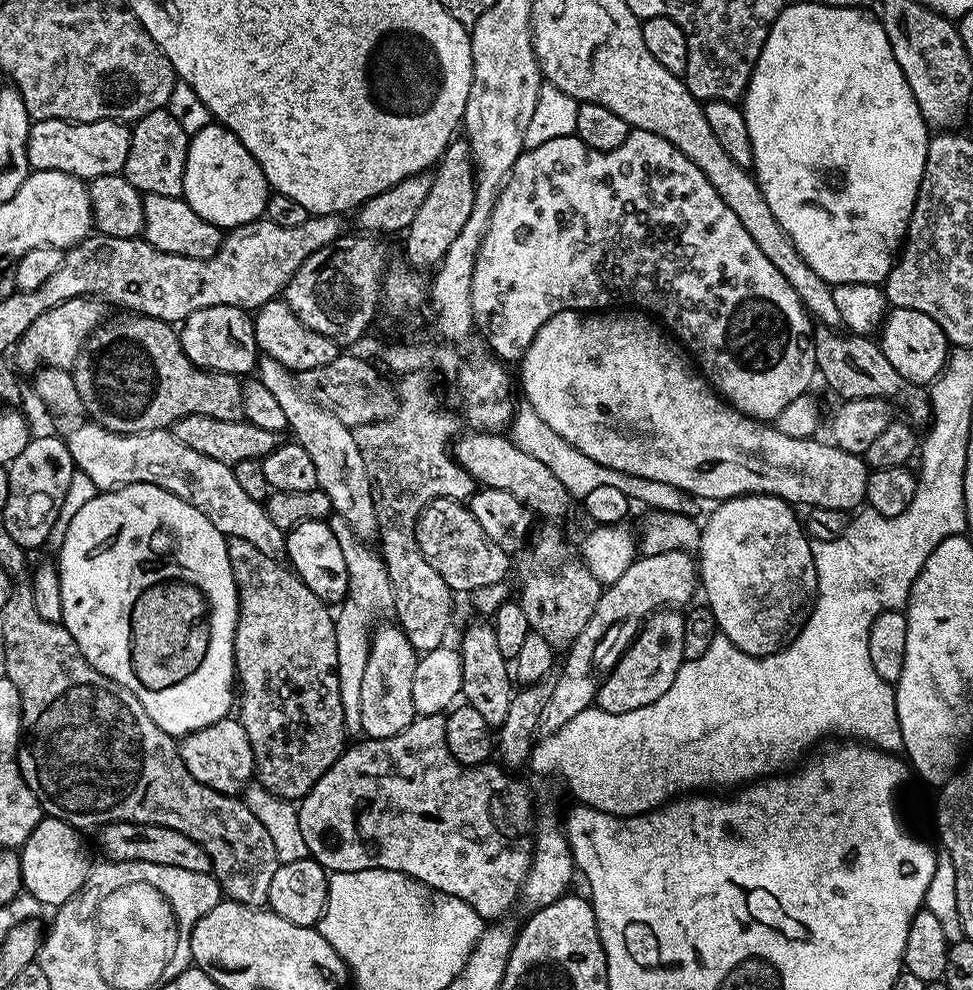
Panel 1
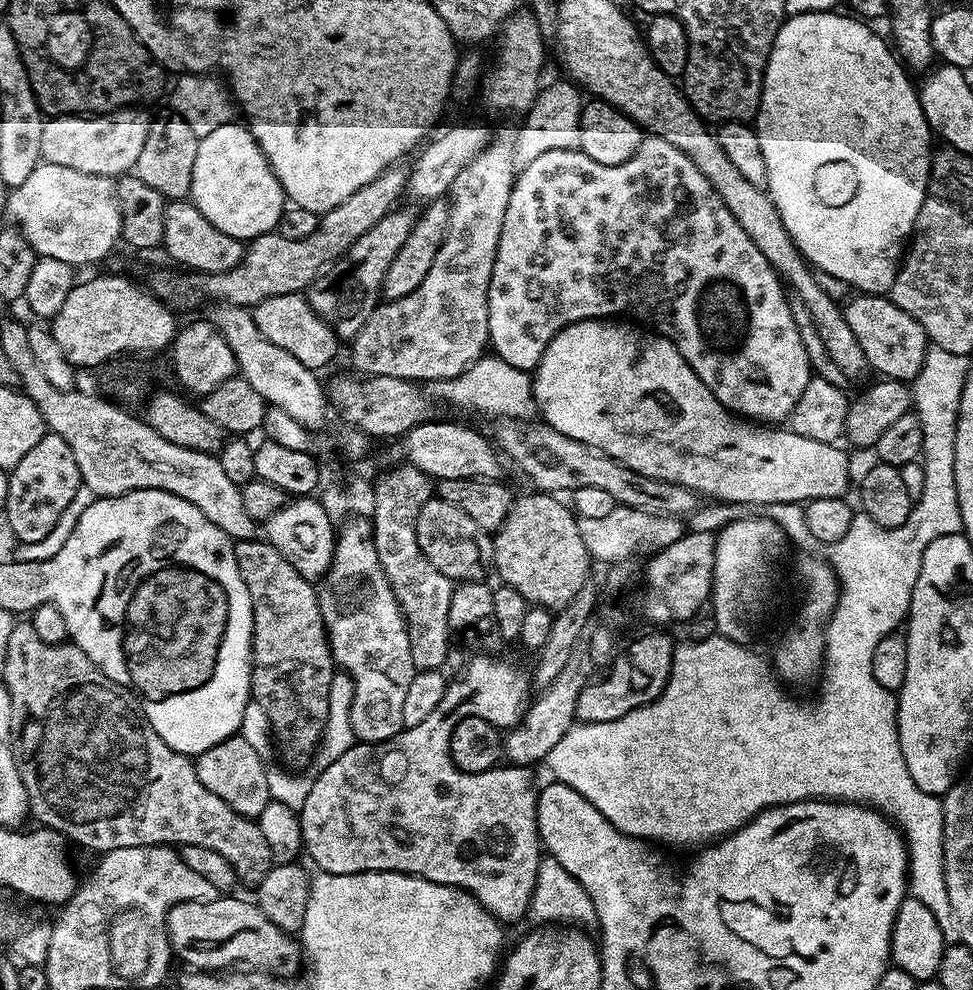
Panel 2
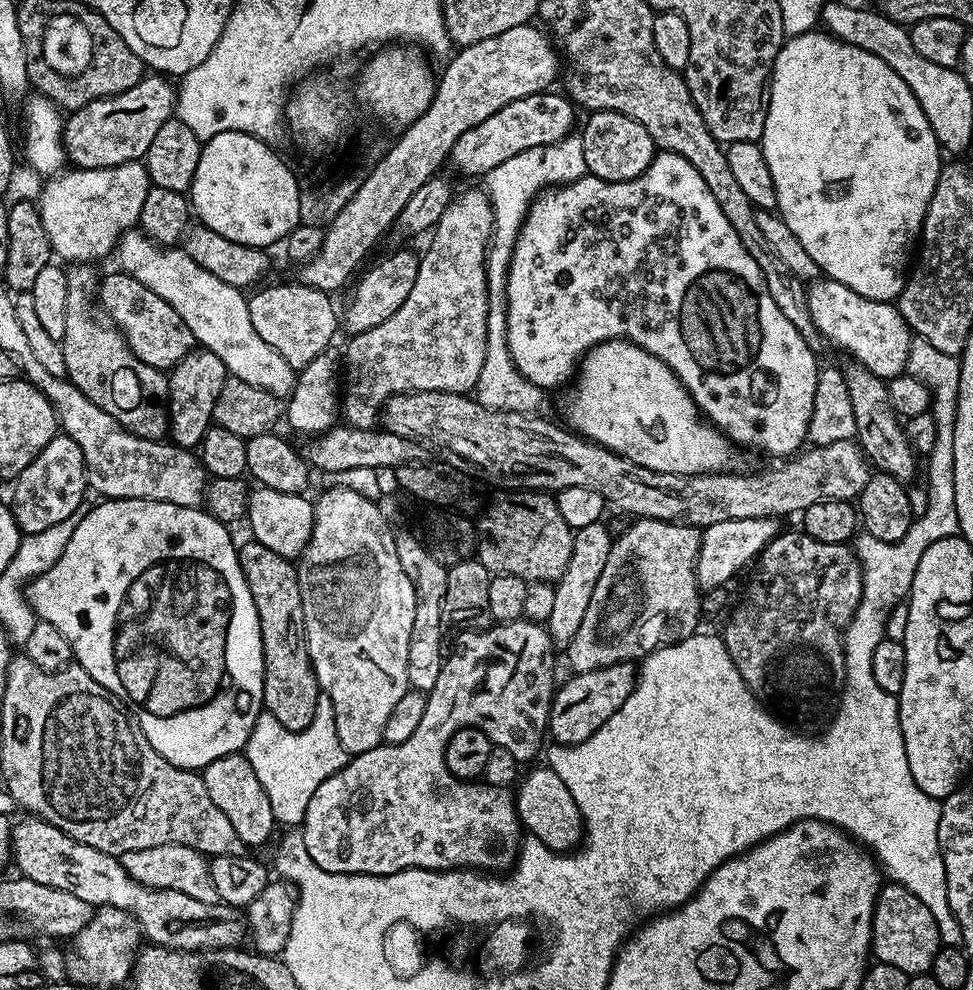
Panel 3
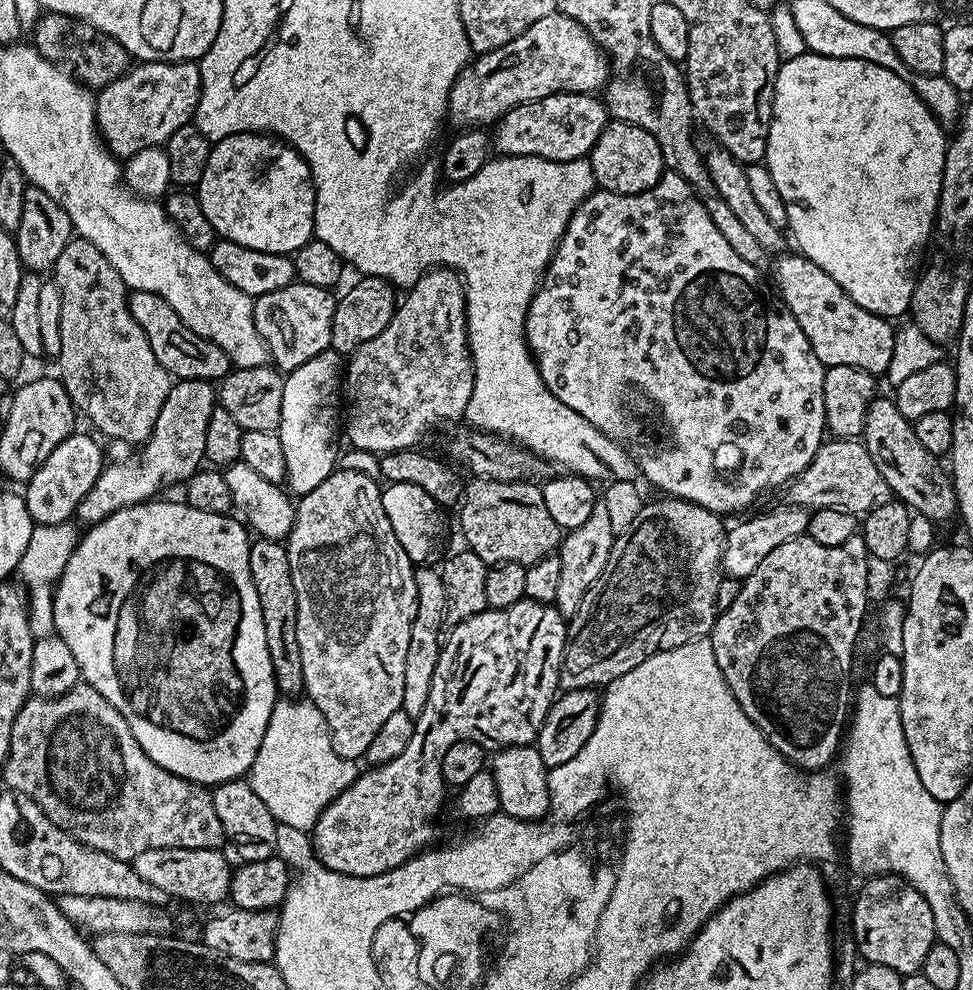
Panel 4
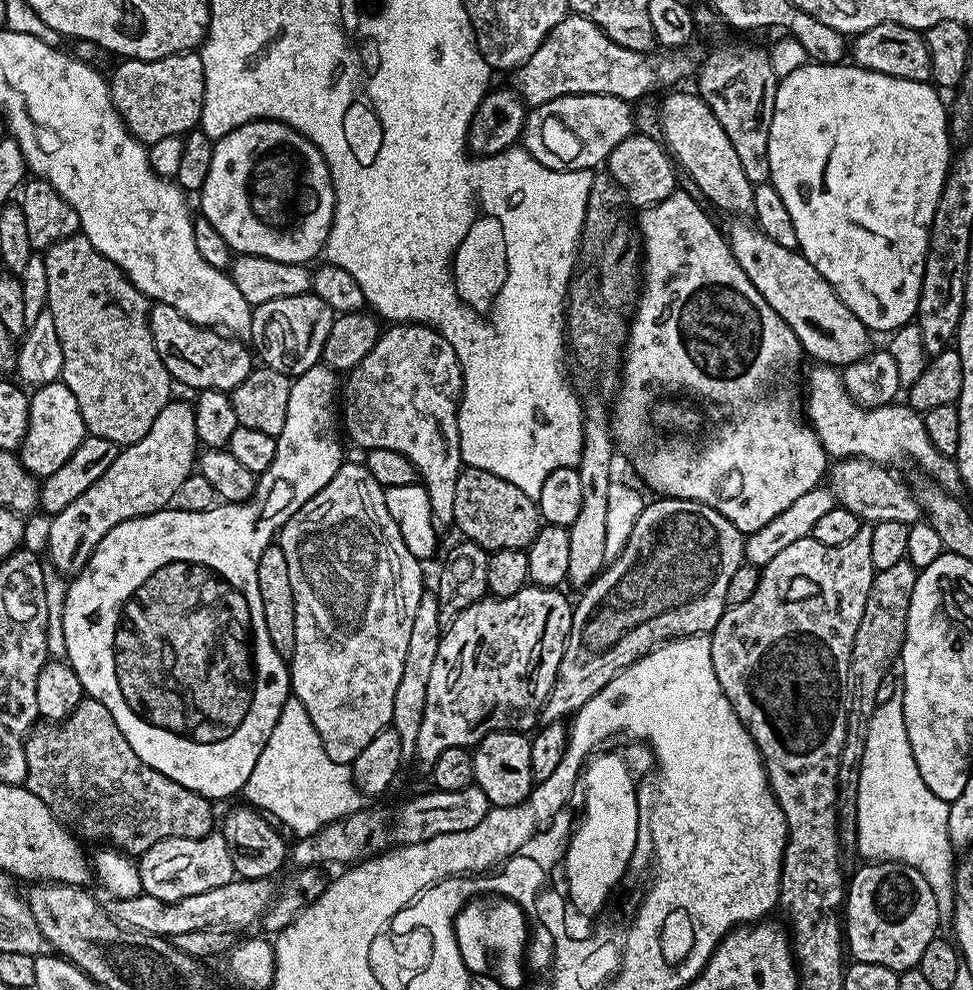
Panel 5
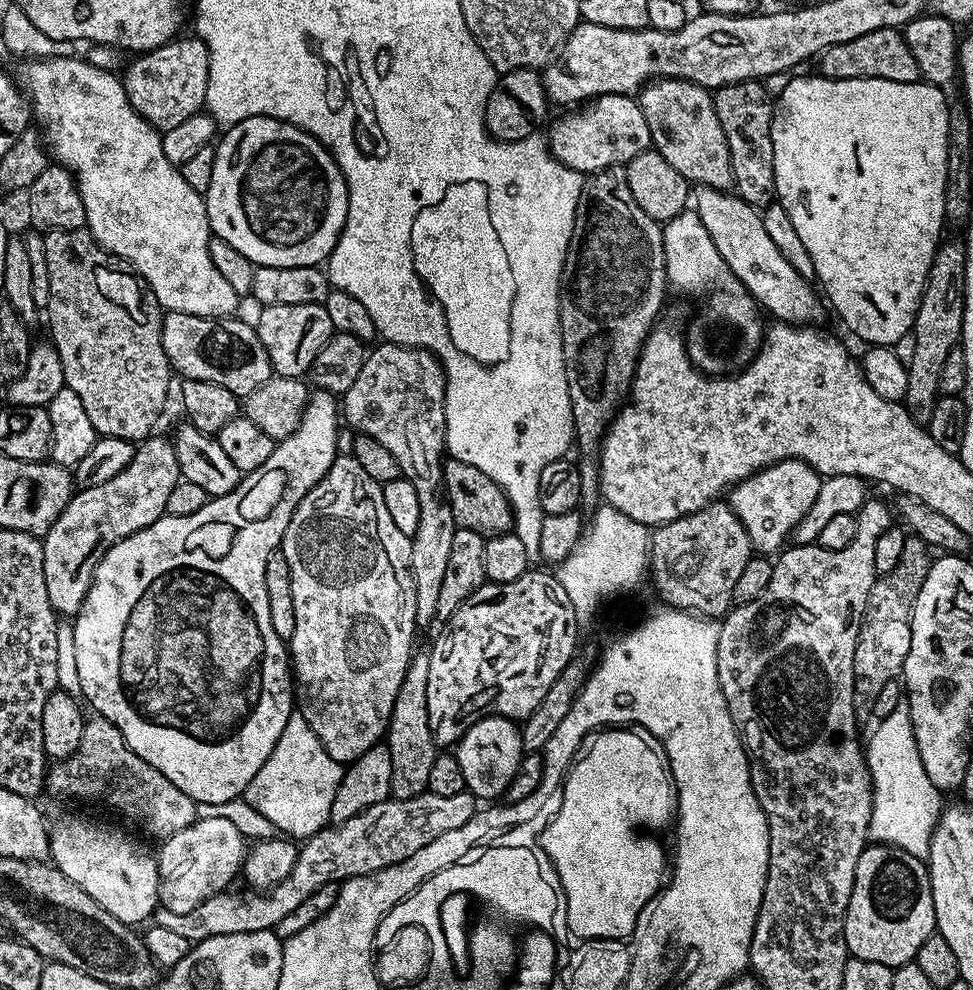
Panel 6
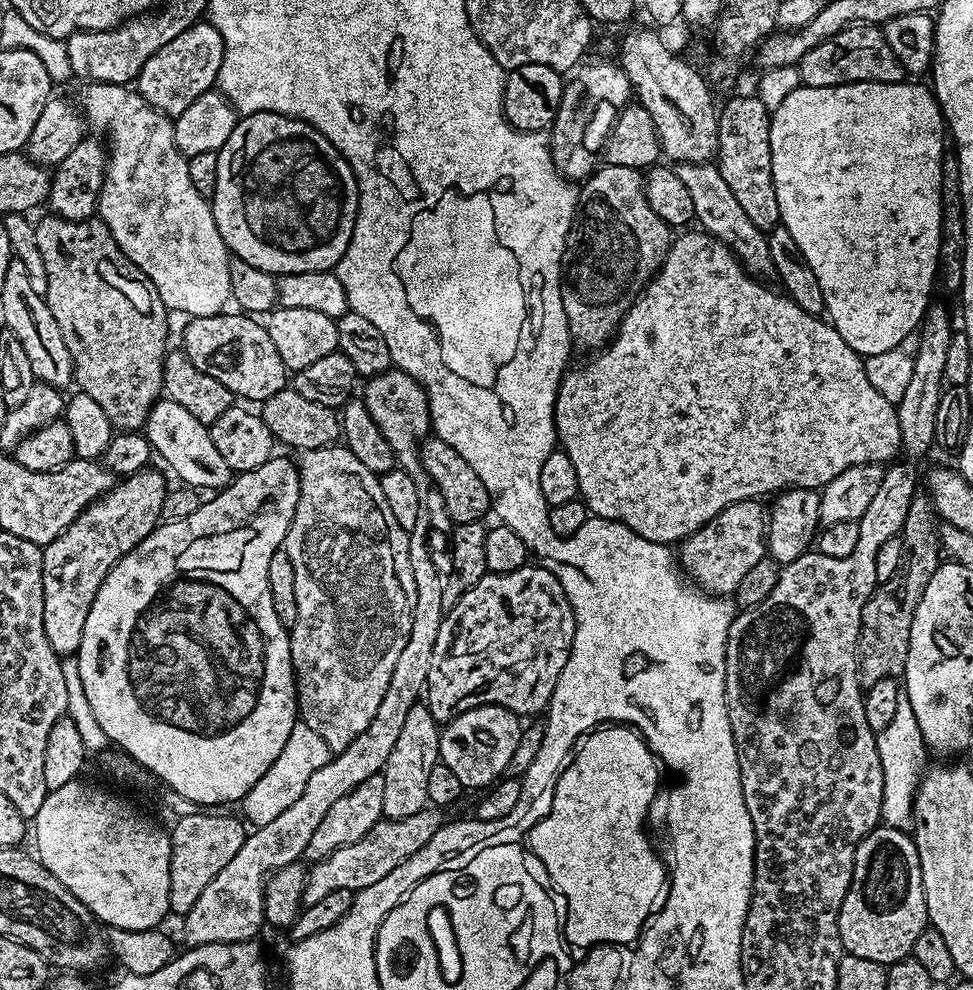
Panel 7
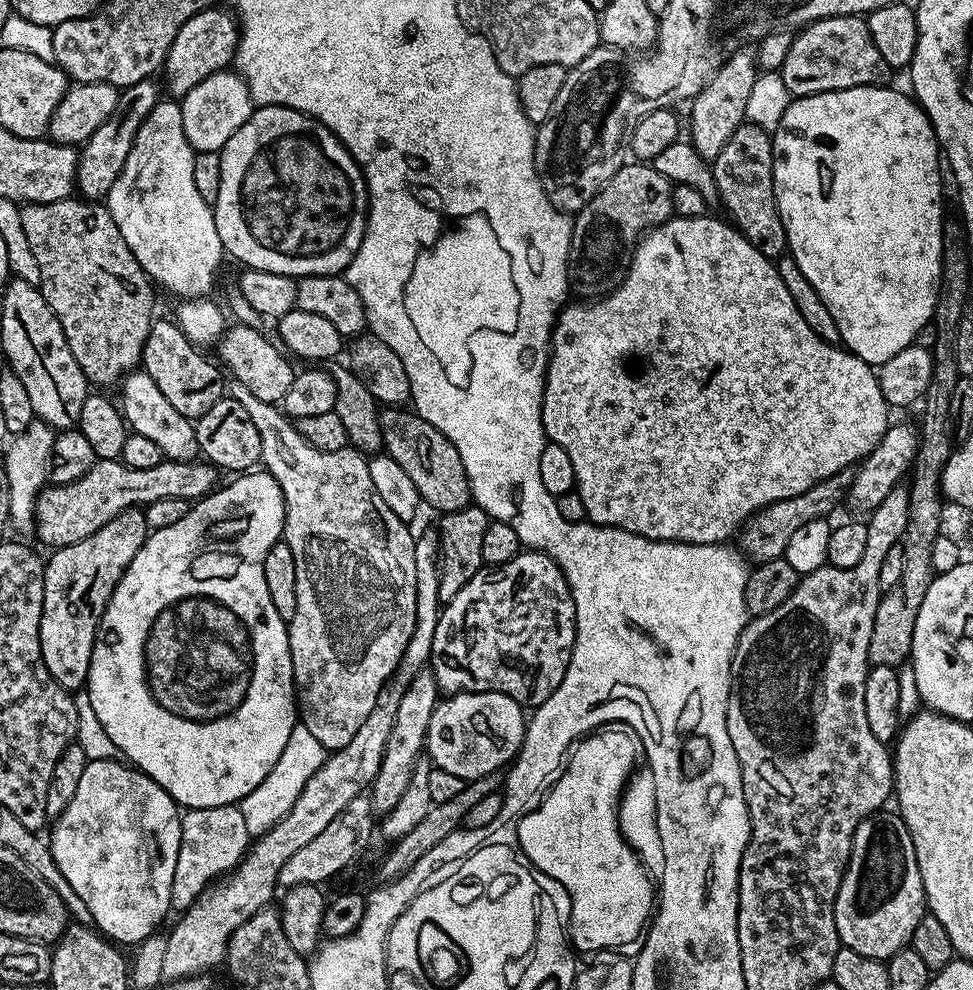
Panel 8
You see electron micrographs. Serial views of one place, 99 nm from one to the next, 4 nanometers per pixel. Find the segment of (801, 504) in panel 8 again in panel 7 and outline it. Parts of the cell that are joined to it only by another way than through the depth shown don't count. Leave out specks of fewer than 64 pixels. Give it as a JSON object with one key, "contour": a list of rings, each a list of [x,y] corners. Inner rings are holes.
{"contour":[[[759,499],[734,502],[706,524],[679,541],[678,556],[693,585],[717,597],[735,593],[738,582],[766,556],[766,508]]]}

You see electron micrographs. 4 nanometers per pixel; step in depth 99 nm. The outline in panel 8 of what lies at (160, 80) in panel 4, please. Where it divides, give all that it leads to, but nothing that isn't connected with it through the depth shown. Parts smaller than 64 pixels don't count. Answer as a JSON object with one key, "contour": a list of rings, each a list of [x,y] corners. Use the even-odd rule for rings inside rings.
{"contour":[[[219,6],[207,8],[194,14],[194,18],[178,30],[178,38],[174,38],[162,69],[162,84],[169,97],[183,98],[198,86],[198,82],[210,78],[210,74],[225,71],[235,61],[236,47],[240,45],[240,25],[237,17],[228,12],[223,12]]]}

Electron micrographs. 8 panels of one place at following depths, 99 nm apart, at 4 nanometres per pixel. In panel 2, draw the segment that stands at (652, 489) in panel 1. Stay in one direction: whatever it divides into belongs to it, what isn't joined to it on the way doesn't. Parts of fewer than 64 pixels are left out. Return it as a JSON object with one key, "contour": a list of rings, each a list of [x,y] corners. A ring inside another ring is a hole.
{"contour":[[[495,354],[481,356],[453,380],[431,381],[430,396],[433,401],[453,404],[464,412],[477,412],[480,416],[500,416],[501,421],[531,421],[538,412],[536,400],[532,396],[532,376],[510,366],[510,362],[502,362],[502,358]]]}

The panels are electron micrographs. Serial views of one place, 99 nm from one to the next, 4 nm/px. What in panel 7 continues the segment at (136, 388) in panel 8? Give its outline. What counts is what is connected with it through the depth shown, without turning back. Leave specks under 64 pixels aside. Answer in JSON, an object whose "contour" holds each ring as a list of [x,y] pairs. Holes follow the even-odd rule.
{"contour":[[[161,398],[150,410],[142,431],[152,444],[153,453],[168,463],[167,471],[172,471],[181,485],[197,490],[219,490],[228,487],[234,473],[230,466],[226,466],[222,454],[218,454],[208,429],[209,425],[198,422],[198,418],[194,418],[194,414],[189,414],[183,406],[178,406],[178,402]]]}

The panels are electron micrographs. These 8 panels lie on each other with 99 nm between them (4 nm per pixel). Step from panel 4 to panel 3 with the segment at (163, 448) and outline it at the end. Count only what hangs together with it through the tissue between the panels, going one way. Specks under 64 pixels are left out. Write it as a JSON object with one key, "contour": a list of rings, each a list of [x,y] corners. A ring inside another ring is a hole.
{"contour":[[[194,350],[182,358],[176,367],[167,373],[168,377],[168,423],[170,425],[171,443],[189,450],[195,449],[204,441],[206,430],[213,423],[212,415],[218,402],[218,394],[222,394],[222,386],[228,380],[228,367],[218,358],[218,354],[207,350]]]}

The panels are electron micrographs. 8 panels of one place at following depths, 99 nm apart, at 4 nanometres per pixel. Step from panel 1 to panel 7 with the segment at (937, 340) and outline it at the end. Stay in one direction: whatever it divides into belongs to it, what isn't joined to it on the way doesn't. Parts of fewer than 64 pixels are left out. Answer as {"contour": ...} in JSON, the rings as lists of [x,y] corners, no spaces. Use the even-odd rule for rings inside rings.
{"contour":[[[680,162],[675,165],[674,169],[683,185],[687,187],[691,201],[694,202],[695,223],[708,235],[728,245],[732,249],[732,253],[753,276],[757,278],[771,277],[774,271],[767,235],[762,230],[758,230],[758,226],[754,226],[754,222],[750,222],[746,210],[742,210],[742,206],[738,206],[738,198],[734,198],[730,186],[726,186],[726,178],[722,178],[719,167],[712,162],[707,164]]]}

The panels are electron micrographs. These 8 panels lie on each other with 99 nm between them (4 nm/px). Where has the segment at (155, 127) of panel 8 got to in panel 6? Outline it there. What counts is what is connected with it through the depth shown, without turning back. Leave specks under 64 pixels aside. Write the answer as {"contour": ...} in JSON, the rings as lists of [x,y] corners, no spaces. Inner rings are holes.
{"contour":[[[76,56],[32,58],[25,64],[28,65],[18,75],[19,83],[30,101],[35,123],[41,124],[51,159],[76,177],[82,204],[86,206],[86,227],[92,237],[131,266],[155,294],[161,309],[195,316],[231,317],[238,298],[208,253],[210,229],[204,197],[188,185],[179,167],[166,158],[158,129],[130,106],[123,79],[116,72],[98,70],[98,66]]]}

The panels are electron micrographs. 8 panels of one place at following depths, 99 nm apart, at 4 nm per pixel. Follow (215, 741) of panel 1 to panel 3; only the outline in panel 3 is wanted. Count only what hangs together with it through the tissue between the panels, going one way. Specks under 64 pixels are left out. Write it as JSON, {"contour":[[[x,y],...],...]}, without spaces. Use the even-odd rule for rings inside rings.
{"contour":[[[237,754],[218,758],[203,768],[202,775],[206,794],[210,794],[214,806],[218,806],[218,810],[222,810],[222,814],[230,818],[238,838],[242,838],[242,842],[249,849],[256,848],[271,838],[272,831],[278,828],[278,823],[266,791],[258,782],[258,774],[254,774],[254,766],[250,766],[247,756]]]}

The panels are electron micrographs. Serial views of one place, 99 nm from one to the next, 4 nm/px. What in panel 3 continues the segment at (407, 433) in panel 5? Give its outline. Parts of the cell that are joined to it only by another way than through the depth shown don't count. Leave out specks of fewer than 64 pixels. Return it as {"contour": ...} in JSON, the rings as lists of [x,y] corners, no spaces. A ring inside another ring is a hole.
{"contour":[[[483,187],[468,188],[464,193],[453,195],[450,206],[446,206],[442,218],[438,218],[434,231],[431,233],[432,241],[428,244],[428,249],[420,256],[418,266],[418,279],[410,289],[410,294],[406,302],[394,313],[386,322],[379,326],[374,326],[374,330],[366,330],[362,334],[351,337],[342,352],[342,364],[346,369],[346,383],[342,388],[342,416],[349,428],[375,429],[378,424],[378,417],[382,409],[393,398],[404,396],[407,392],[459,392],[468,394],[475,389],[478,378],[482,374],[482,366],[486,362],[486,346],[488,345],[488,250],[492,242],[492,230],[496,226],[494,210],[492,209],[492,199],[488,197],[487,191]]]}

